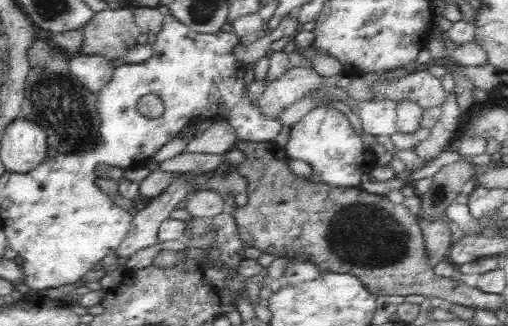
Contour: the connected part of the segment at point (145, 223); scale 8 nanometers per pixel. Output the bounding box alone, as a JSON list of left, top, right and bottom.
[115,177,190,258]

